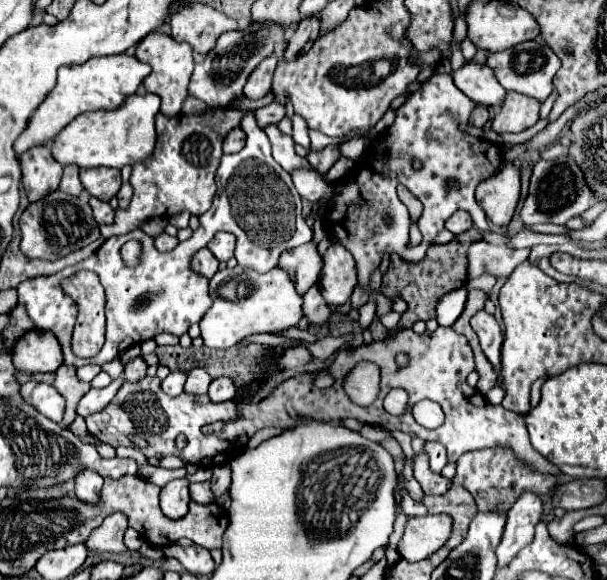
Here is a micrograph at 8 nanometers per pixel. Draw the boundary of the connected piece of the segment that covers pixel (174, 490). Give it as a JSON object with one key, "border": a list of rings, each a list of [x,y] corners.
{"border":[[[173,479],[161,489],[161,509],[169,519],[183,517],[189,509],[189,481]]]}

